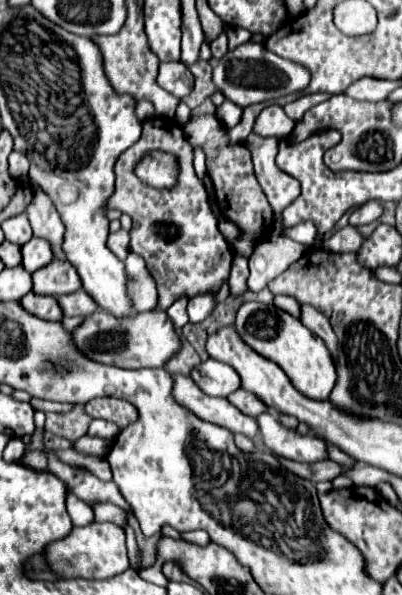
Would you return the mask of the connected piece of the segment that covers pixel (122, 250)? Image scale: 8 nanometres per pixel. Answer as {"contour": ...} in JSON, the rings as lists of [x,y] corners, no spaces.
{"contour":[[[119,230],[119,232],[115,232],[115,234],[109,234],[107,248],[109,248],[119,260],[125,260],[127,254],[129,254],[129,232]]]}

